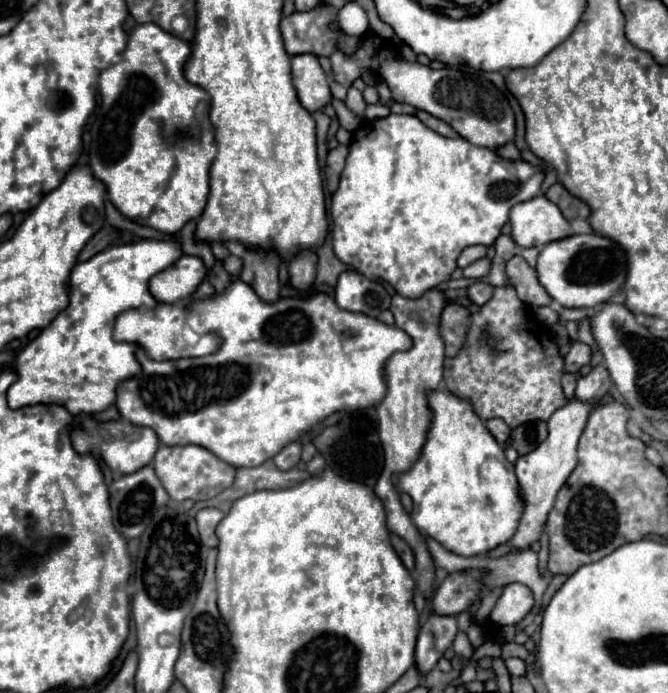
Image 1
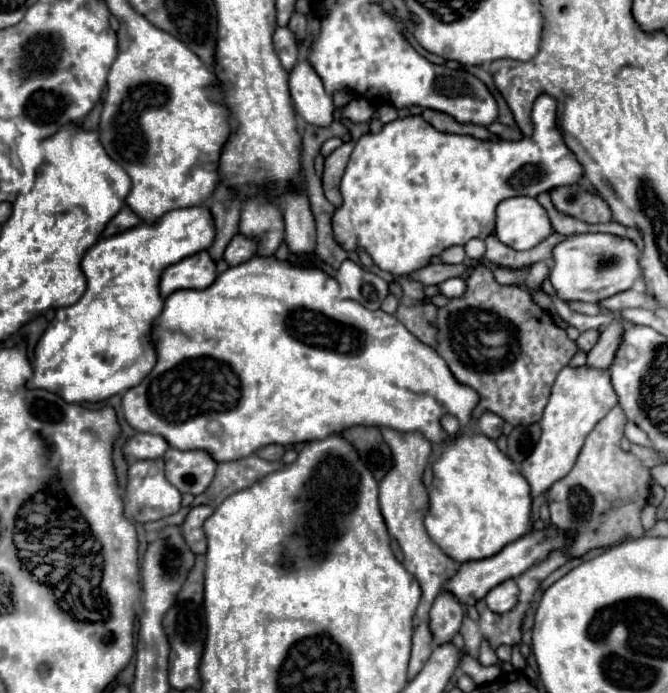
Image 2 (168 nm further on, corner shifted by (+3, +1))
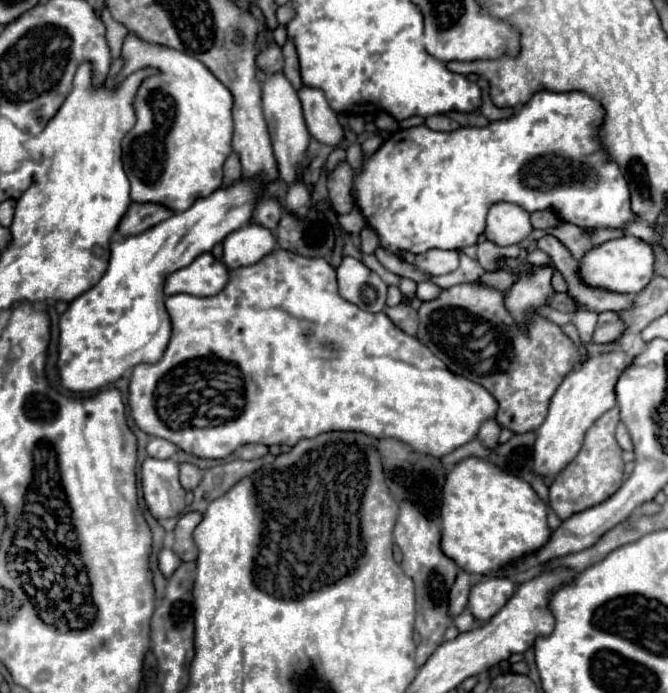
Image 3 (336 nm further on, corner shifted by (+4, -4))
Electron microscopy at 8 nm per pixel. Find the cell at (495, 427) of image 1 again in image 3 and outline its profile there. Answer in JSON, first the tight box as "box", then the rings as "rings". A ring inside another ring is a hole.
{"box":[478,420,500,450],"rings":[[[488,420],[482,424],[480,432],[478,432],[478,440],[482,442],[484,448],[494,450],[498,446],[498,434],[500,434],[500,426],[496,420]]]}

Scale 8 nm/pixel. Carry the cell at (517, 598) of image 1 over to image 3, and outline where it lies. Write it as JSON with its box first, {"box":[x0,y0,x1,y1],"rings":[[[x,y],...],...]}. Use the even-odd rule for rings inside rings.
{"box":[468,576,514,620],"rings":[[[482,576],[470,592],[468,610],[478,620],[490,620],[514,594],[514,582],[506,576]]]}

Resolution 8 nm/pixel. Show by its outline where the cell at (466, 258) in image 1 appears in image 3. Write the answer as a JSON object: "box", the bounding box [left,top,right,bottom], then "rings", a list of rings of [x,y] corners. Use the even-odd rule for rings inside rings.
{"box":[414,250,458,276],"rings":[[[428,250],[424,254],[416,254],[414,266],[428,274],[428,276],[438,276],[438,274],[448,274],[458,268],[458,252],[448,252],[448,250]]]}

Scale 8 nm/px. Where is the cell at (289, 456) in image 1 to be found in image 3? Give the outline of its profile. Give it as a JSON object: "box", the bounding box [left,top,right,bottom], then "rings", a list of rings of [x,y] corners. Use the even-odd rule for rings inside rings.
{"box":[236,446,268,460],"rings":[[[240,446],[240,450],[236,452],[242,460],[256,460],[262,458],[264,454],[268,454],[266,446]]]}

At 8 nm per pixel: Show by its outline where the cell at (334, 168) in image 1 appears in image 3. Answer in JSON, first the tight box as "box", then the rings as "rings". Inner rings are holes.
{"box":[328,162,354,214],"rings":[[[342,162],[330,176],[328,176],[328,192],[330,192],[330,202],[336,208],[338,214],[348,214],[354,206],[352,200],[352,168],[348,162]]]}

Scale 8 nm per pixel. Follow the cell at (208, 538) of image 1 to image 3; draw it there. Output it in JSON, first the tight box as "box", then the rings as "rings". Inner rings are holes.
{"box":[172,512,202,562],"rings":[[[188,512],[188,514],[180,516],[180,520],[174,528],[174,546],[172,546],[172,550],[176,550],[176,554],[182,562],[192,562],[198,556],[196,544],[192,540],[192,532],[200,524],[200,518],[202,518],[200,512]]]}

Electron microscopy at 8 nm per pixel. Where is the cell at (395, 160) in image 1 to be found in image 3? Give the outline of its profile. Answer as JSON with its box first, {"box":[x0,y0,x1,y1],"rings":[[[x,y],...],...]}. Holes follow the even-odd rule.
{"box":[354,92,636,254],"rings":[[[536,92],[518,112],[514,112],[510,118],[504,120],[494,120],[488,126],[476,128],[476,126],[464,126],[452,132],[434,132],[426,126],[418,126],[418,128],[410,128],[410,130],[396,130],[372,156],[368,156],[364,160],[362,172],[356,174],[356,186],[354,186],[354,196],[356,196],[356,204],[362,208],[364,216],[370,222],[370,228],[376,230],[378,238],[380,238],[380,246],[384,246],[386,250],[398,254],[398,250],[410,250],[414,254],[422,254],[426,250],[432,248],[440,248],[440,250],[460,250],[466,246],[472,246],[478,242],[478,236],[484,232],[486,226],[486,214],[488,208],[494,202],[514,202],[518,206],[522,206],[526,212],[536,212],[536,210],[550,210],[562,220],[562,222],[570,222],[576,226],[584,226],[584,228],[622,228],[624,224],[636,220],[636,214],[632,214],[630,208],[630,188],[626,178],[622,176],[618,164],[612,160],[612,156],[608,154],[608,150],[602,146],[600,138],[598,138],[598,128],[604,122],[604,108],[598,100],[590,98],[586,92]]]}

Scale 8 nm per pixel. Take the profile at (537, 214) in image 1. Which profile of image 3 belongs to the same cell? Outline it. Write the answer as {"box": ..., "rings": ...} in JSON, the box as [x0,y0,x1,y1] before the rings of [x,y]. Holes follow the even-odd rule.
{"box":[486,202,532,246],"rings":[[[496,202],[488,210],[486,218],[486,238],[498,246],[520,244],[532,232],[530,214],[520,208],[518,204],[510,202]]]}

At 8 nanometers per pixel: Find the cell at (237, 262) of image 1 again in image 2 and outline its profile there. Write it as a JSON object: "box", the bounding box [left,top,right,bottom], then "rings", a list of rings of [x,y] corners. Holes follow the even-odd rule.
{"box":[225,233,257,265],"rings":[[[241,233],[235,235],[231,239],[231,243],[225,249],[225,261],[229,265],[241,265],[245,261],[249,261],[257,251],[257,241],[255,239],[247,239]]]}

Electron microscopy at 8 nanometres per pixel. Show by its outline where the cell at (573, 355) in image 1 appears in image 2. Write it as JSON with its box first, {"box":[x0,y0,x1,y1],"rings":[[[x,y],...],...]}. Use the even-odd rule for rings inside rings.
{"box":[577,331,599,353],"rings":[[[585,331],[585,333],[581,333],[579,339],[577,339],[579,351],[585,351],[585,353],[591,351],[593,345],[597,343],[597,339],[599,339],[599,333],[597,333],[597,331]]]}

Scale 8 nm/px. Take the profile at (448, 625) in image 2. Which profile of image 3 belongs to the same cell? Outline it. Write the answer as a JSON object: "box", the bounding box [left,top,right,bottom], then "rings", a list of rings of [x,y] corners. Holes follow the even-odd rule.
{"box":[450,572,472,616],"rings":[[[460,572],[450,590],[450,614],[452,616],[458,616],[466,608],[470,588],[472,588],[472,576],[468,572]]]}

